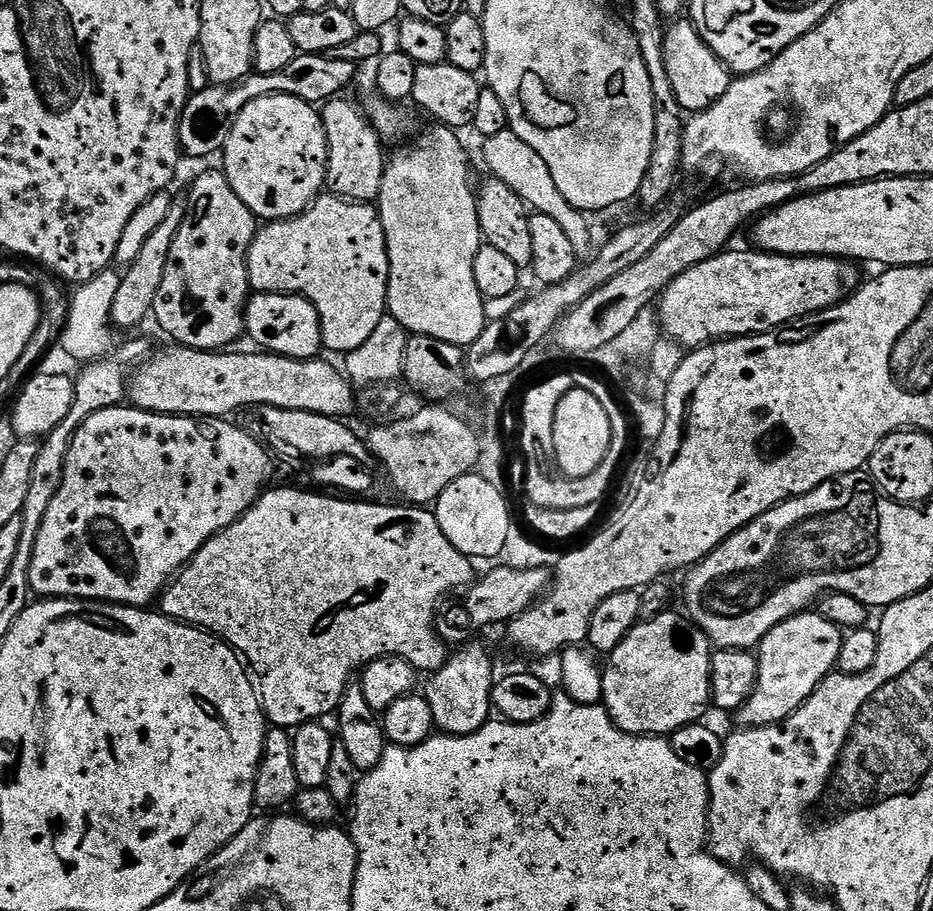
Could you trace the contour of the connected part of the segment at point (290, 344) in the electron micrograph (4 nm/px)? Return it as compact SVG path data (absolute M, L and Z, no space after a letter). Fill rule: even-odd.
M256 292L244 309L244 326L257 349L295 360L314 360L321 355L322 326L318 310L305 296L291 296L289 292Z

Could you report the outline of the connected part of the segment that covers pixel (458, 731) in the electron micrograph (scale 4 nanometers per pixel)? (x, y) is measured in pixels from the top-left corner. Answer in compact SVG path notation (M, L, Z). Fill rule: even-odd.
M472 643L457 647L447 662L427 677L428 685L422 688L422 695L430 702L430 711L434 713L436 728L446 736L474 734L488 723L494 712L492 660L482 645Z

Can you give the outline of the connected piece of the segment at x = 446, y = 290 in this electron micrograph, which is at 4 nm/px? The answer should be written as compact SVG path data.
M431 126L432 128L428 128L424 133L421 134L420 137L417 138L413 144L405 143L403 146L405 148L400 148L396 153L391 153L390 159L387 161L386 167L384 169L384 177L382 178L382 190L380 191L380 199L378 201L378 211L380 213L380 221L382 222L382 230L386 234L386 246L388 247L388 261L390 262L390 278L388 279L388 312L395 318L396 321L408 333L414 336L429 336L430 338L438 338L438 342L450 342L454 346L458 346L459 348L467 349L474 342L474 338L478 338L478 334L482 334L482 330L484 329L484 325L488 323L486 318L486 314L483 313L483 306L485 298L483 294L478 290L478 282L474 282L474 258L478 258L478 250L480 249L480 245L482 243L482 237L480 234L480 223L478 222L478 210L476 209L476 192L474 191L474 184L472 188L472 184L468 181L468 156L464 153L464 148L460 145L460 140L455 131L451 128L446 128L443 126Z

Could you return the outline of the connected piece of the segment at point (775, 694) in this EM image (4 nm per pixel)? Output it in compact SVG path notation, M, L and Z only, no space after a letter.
M805 610L783 620L774 630L770 630L763 636L758 645L758 682L751 698L734 713L735 727L761 728L771 724L780 724L794 710L798 710L814 694L814 690L822 681L831 676L840 662L840 651L844 641L844 632L834 622L826 622L826 618L820 616L819 611Z

